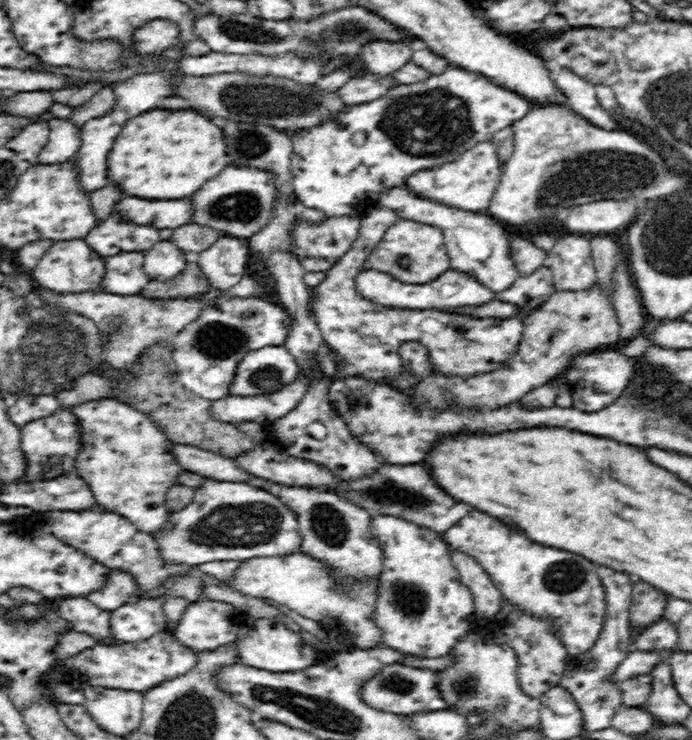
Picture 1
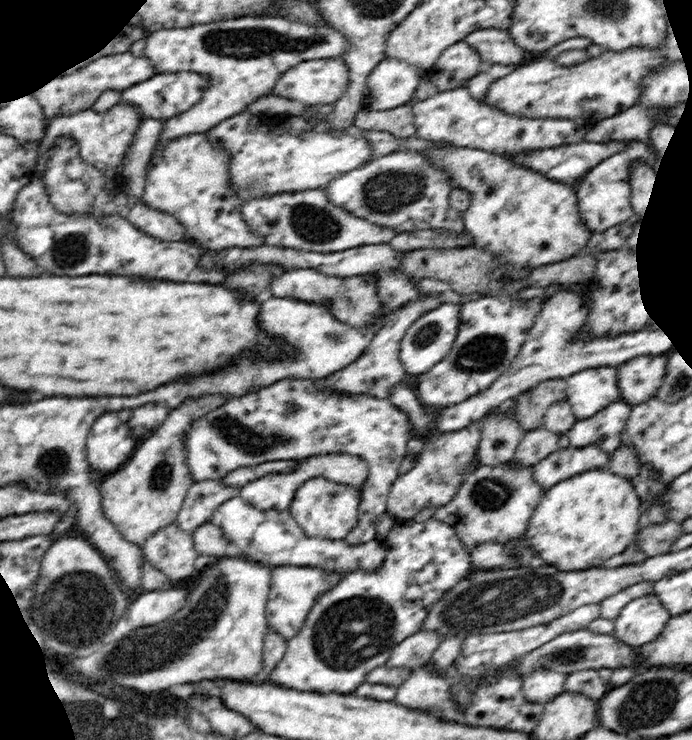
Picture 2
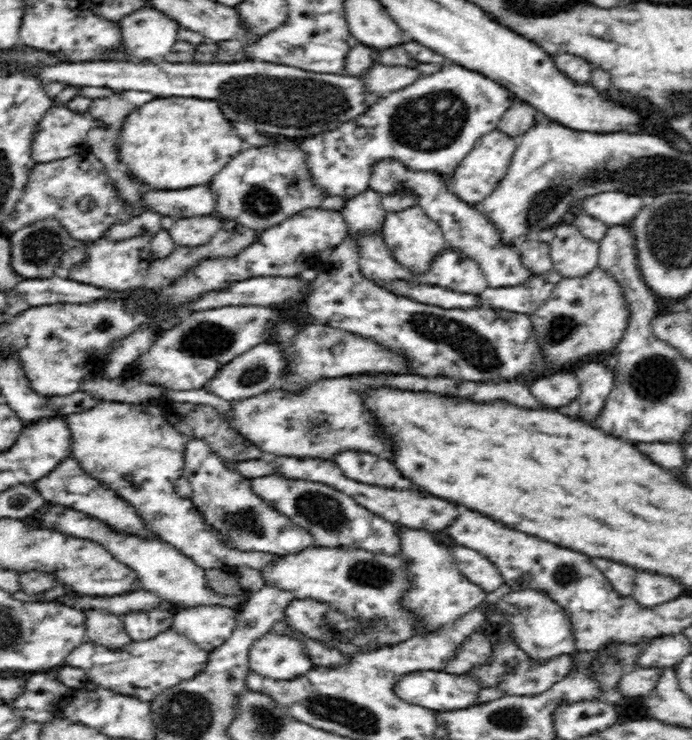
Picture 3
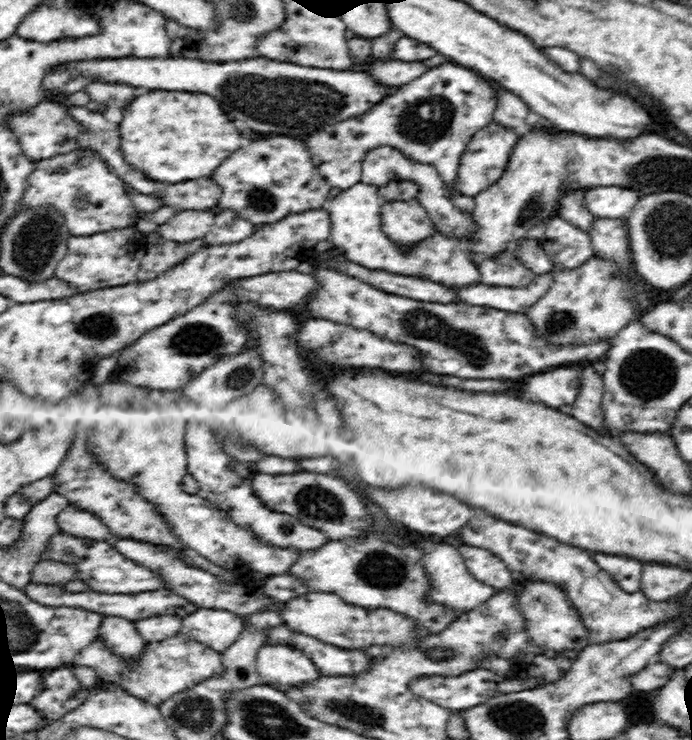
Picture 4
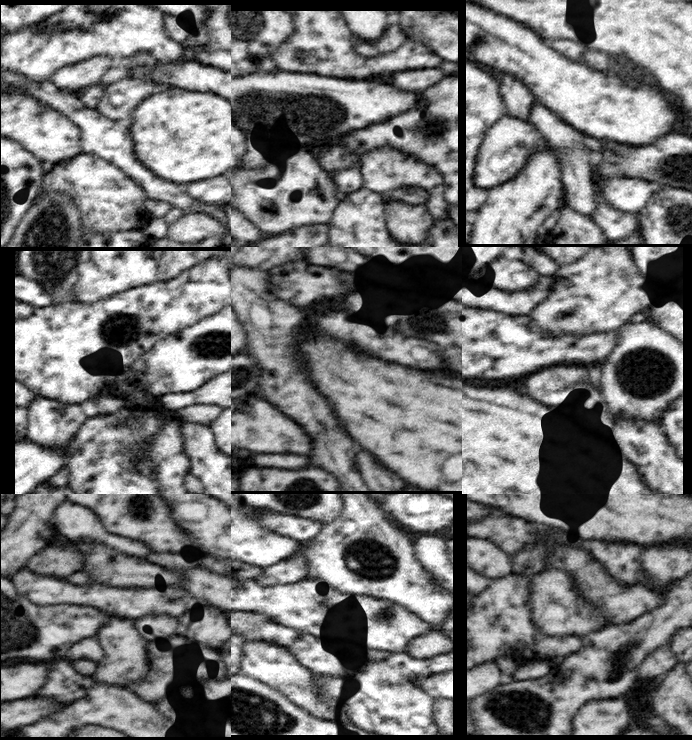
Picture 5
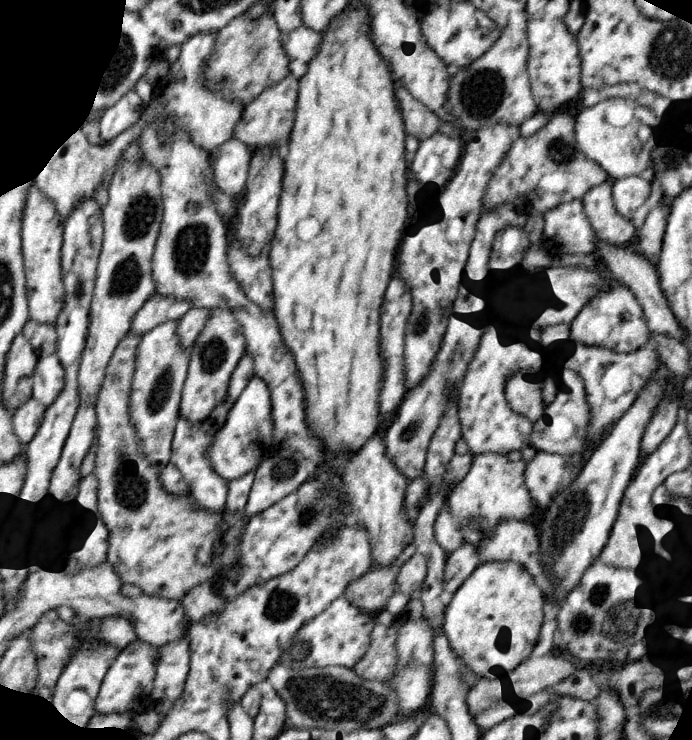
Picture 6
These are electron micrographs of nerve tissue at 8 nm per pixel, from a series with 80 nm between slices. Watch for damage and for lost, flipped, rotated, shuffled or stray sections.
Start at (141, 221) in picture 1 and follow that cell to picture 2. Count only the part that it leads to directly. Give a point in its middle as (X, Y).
(569, 461)

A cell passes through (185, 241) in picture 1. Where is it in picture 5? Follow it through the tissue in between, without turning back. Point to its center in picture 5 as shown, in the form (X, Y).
(194, 227)

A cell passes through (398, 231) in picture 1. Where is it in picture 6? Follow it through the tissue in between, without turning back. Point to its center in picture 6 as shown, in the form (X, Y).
(523, 389)

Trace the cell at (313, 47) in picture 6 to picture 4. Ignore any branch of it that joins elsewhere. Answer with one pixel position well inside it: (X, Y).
(626, 573)

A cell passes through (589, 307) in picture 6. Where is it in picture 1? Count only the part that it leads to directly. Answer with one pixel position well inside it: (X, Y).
(468, 183)

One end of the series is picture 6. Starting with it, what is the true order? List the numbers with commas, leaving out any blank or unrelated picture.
6, 5, 4, 3, 2, 1

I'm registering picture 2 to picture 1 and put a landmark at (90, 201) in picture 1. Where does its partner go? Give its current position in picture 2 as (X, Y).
(644, 443)

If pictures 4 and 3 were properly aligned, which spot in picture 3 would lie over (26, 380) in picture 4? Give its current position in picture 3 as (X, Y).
(33, 380)

